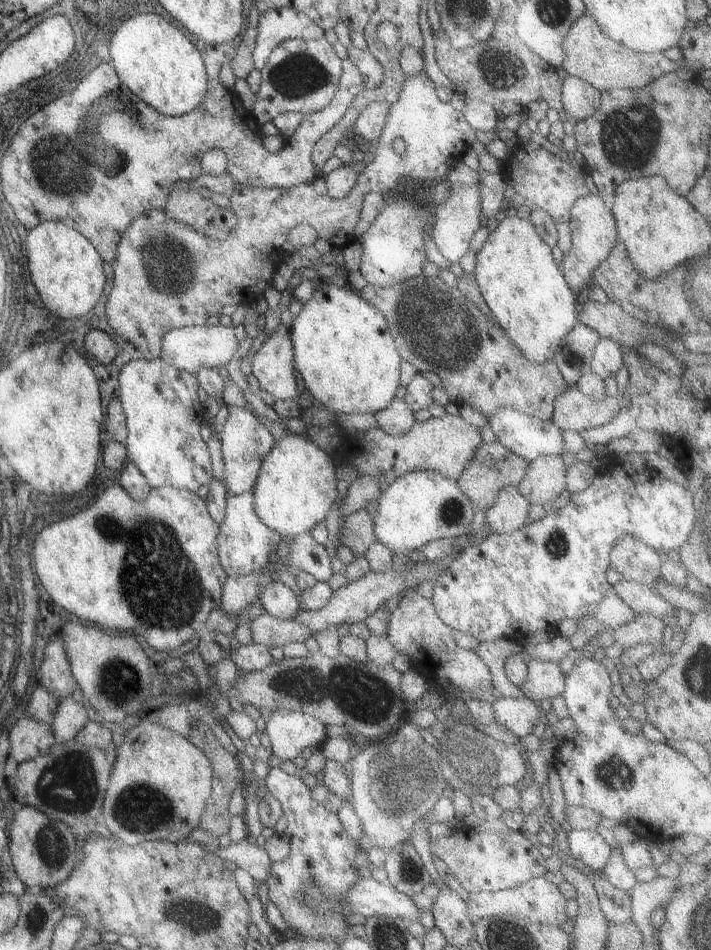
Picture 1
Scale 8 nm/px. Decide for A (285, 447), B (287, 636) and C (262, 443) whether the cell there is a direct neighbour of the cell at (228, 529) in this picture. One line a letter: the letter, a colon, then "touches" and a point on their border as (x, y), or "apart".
A: touches (262, 522)
B: apart
C: touches (239, 493)

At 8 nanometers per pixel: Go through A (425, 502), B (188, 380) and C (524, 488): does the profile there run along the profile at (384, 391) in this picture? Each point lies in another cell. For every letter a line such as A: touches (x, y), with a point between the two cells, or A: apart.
A: apart
B: apart
C: apart

